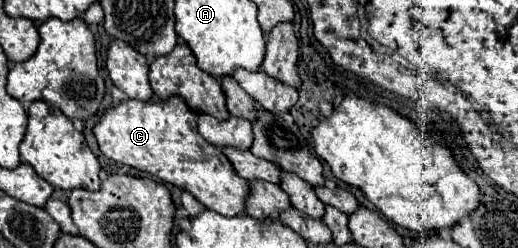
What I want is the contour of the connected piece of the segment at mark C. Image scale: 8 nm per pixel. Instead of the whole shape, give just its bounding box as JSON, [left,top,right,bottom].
[94,100,250,218]

